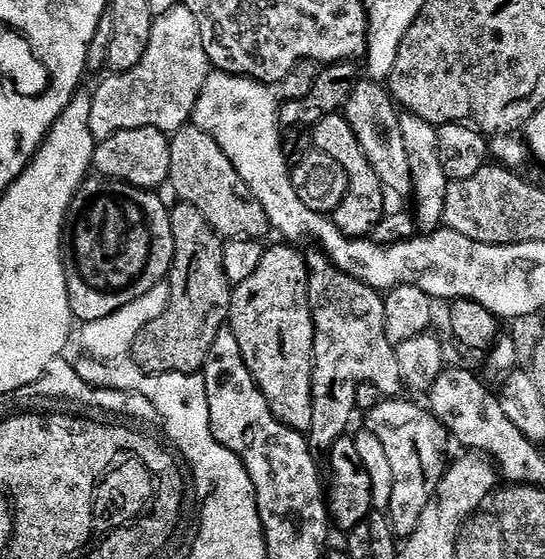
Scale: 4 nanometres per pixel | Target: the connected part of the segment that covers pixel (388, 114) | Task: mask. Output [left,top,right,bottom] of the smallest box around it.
[344,77,412,196]

